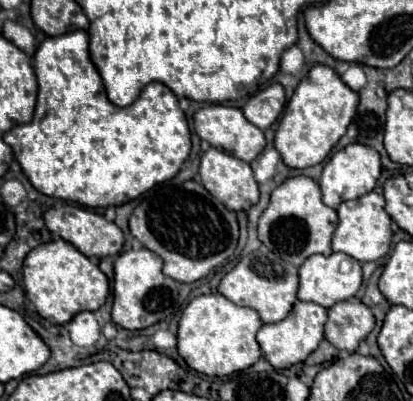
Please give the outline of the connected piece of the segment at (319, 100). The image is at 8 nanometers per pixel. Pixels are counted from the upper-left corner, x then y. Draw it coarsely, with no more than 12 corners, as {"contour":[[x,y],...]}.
{"contour":[[315,64],[275,134],[291,168],[327,158],[359,106],[339,74]]}

